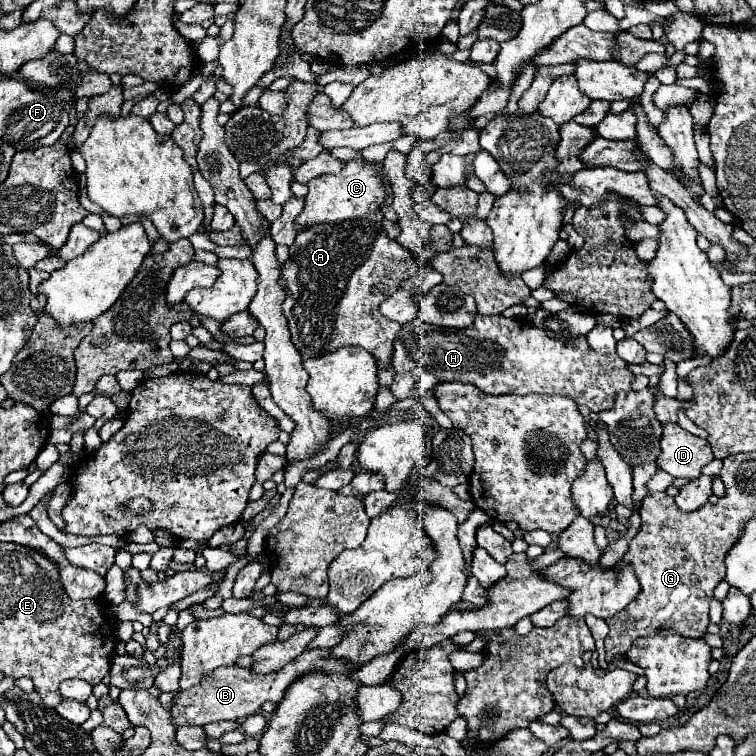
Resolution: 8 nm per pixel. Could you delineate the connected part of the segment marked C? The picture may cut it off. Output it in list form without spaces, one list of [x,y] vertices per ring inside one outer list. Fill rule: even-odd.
[[[355,160],[347,162],[339,174],[327,174],[313,178],[309,184],[309,194],[305,196],[305,208],[297,218],[297,230],[303,232],[315,224],[337,224],[343,220],[365,218],[367,214],[379,210],[381,202],[385,200],[385,186],[377,178],[377,174]]]

